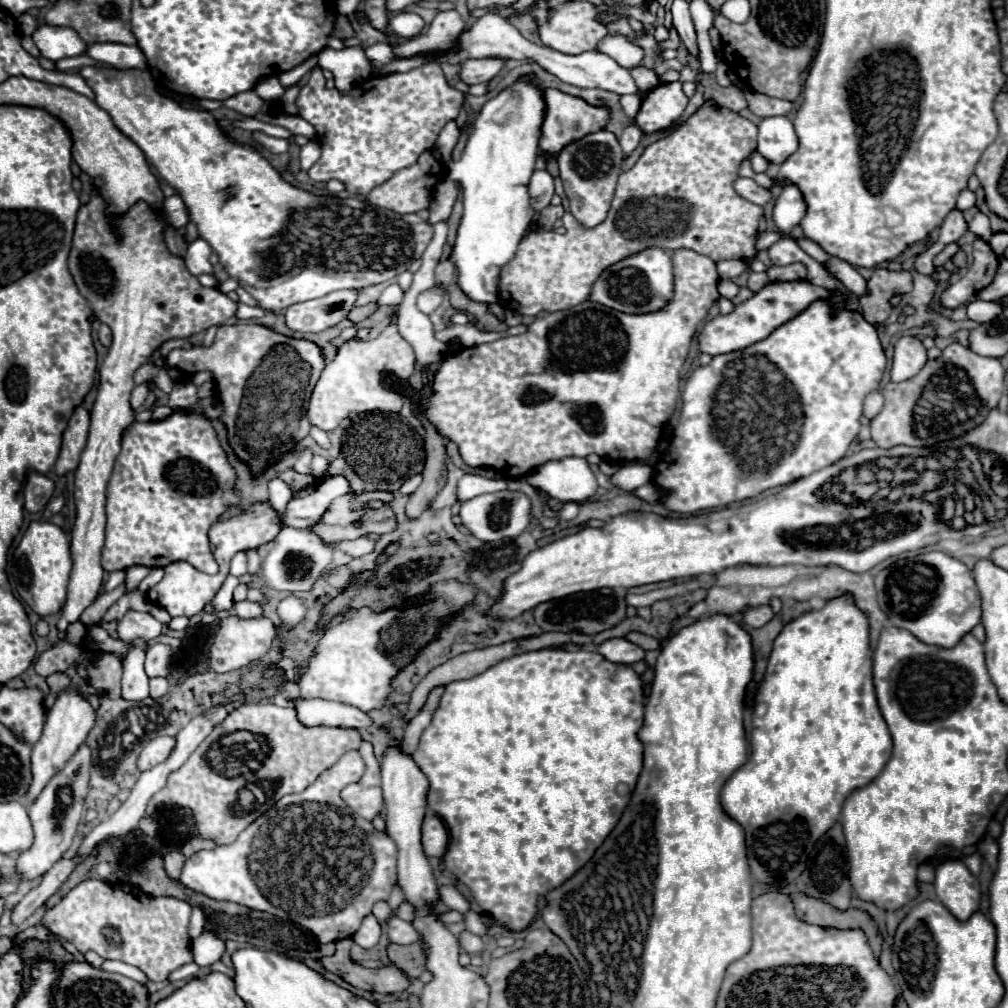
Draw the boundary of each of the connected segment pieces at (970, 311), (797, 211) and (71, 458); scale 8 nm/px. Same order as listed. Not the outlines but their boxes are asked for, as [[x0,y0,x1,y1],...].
[[966,300,1002,324],[772,186,806,232],[54,406,90,474]]

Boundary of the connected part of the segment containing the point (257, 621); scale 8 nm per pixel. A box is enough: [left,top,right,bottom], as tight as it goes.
[210,614,278,672]

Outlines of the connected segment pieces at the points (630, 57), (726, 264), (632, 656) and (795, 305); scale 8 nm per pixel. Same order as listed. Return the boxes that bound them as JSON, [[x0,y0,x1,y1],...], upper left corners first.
[[598,36,644,68],[718,260,752,280],[598,638,644,664],[698,280,826,356]]

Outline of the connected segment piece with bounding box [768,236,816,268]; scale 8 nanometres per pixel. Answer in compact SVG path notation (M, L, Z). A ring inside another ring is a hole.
M784 236L776 244L772 244L768 250L768 256L770 256L770 262L776 266L786 266L792 262L802 262L802 264L806 264L806 268L816 266L816 260L812 260L790 236Z

